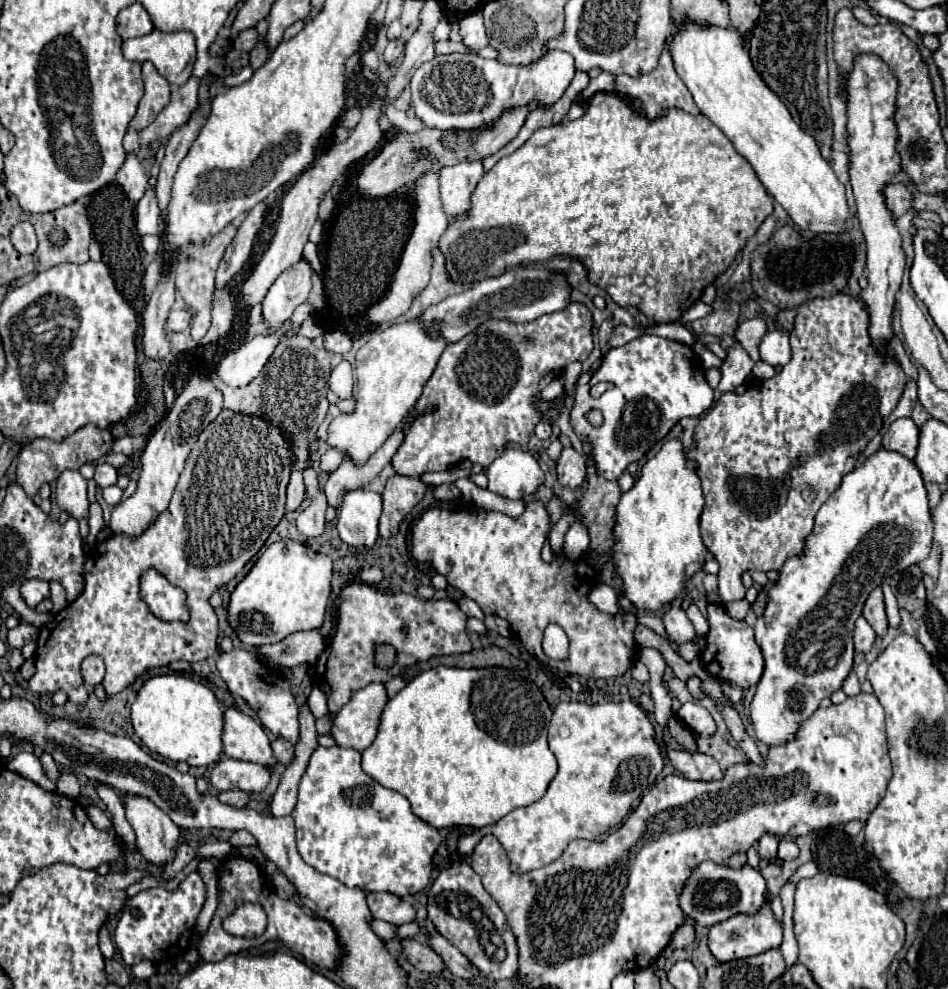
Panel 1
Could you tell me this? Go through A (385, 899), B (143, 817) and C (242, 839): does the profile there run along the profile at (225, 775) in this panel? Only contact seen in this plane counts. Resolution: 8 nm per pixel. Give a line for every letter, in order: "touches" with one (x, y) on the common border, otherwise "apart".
A: apart
B: apart
C: apart

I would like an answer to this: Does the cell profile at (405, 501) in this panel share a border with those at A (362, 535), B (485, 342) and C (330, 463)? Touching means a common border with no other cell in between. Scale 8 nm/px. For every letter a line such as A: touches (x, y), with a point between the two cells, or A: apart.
A: touches (380, 515)
B: touches (406, 475)
C: apart

